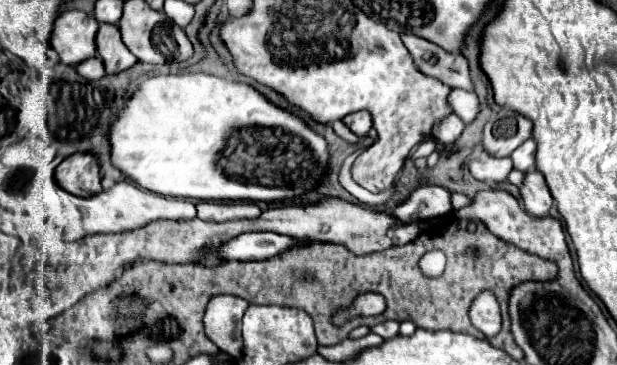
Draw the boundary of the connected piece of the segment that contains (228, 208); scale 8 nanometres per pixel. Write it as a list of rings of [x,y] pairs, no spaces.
[[[196,202],[196,210],[200,220],[210,222],[228,222],[260,216],[260,208],[254,202]]]

